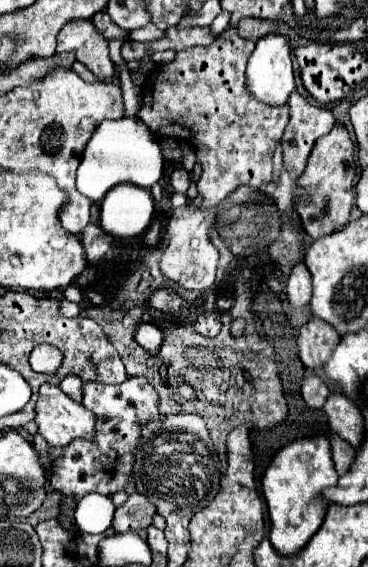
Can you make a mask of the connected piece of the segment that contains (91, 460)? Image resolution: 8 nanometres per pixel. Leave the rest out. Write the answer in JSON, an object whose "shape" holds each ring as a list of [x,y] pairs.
{"shape":[[[128,378],[120,386],[86,382],[82,404],[90,406],[90,410],[98,418],[96,438],[92,442],[72,442],[72,446],[66,446],[54,460],[50,484],[62,494],[62,500],[70,496],[80,500],[90,492],[112,496],[114,492],[124,490],[132,472],[132,452],[136,448],[138,434],[148,420],[154,420],[160,414],[156,404],[156,390],[152,388],[152,384],[146,384],[144,378]]]}

